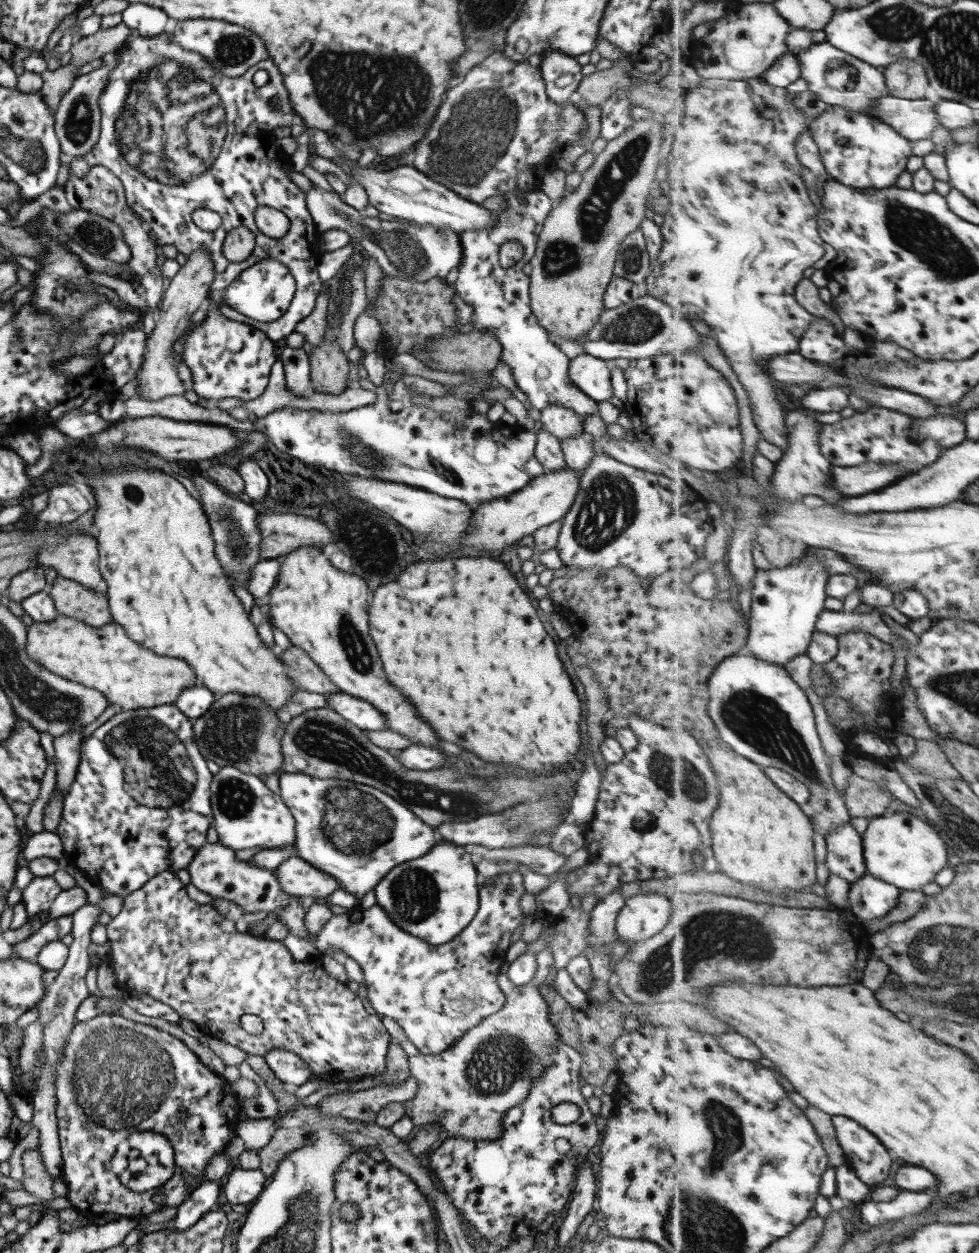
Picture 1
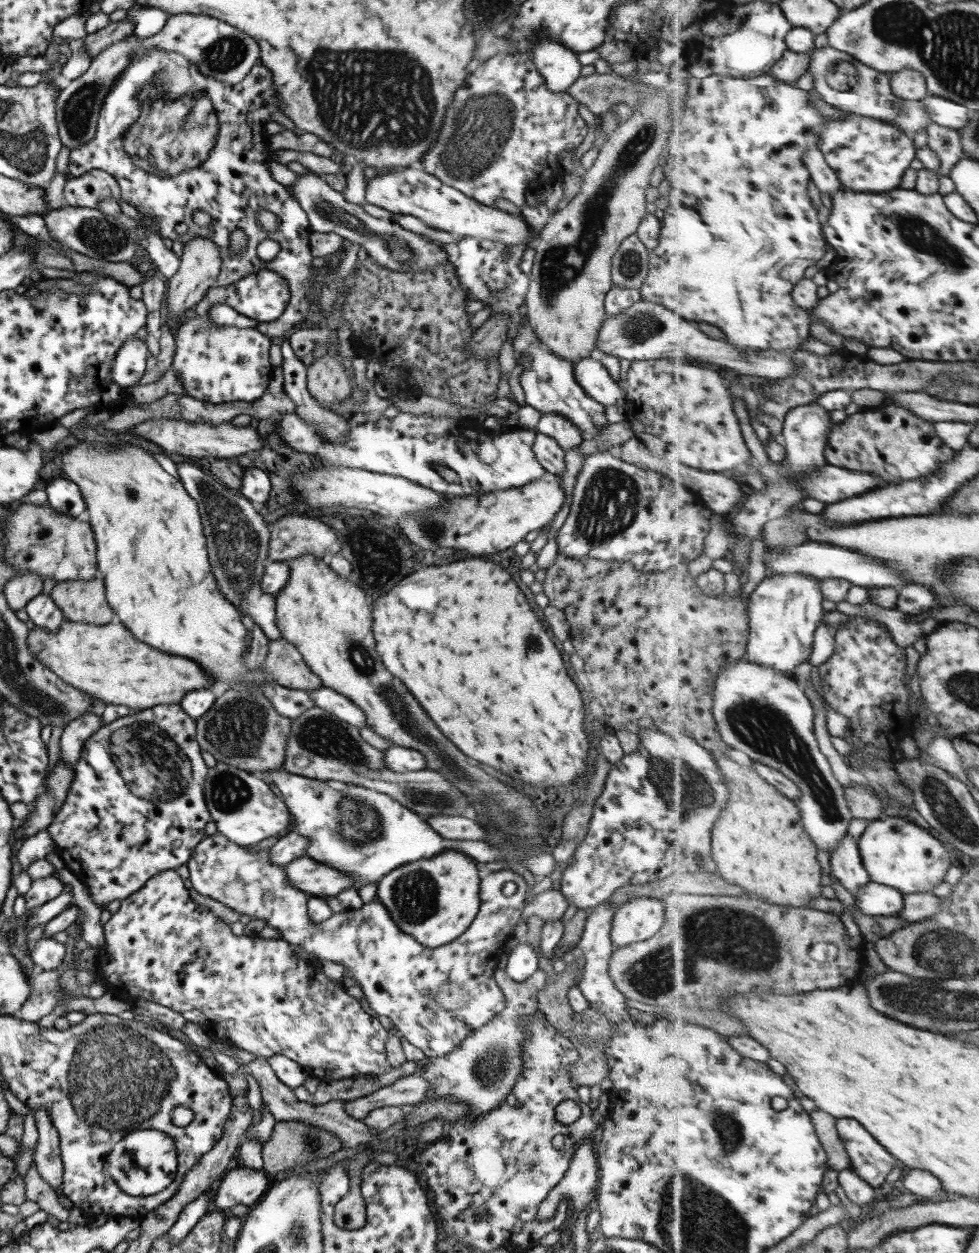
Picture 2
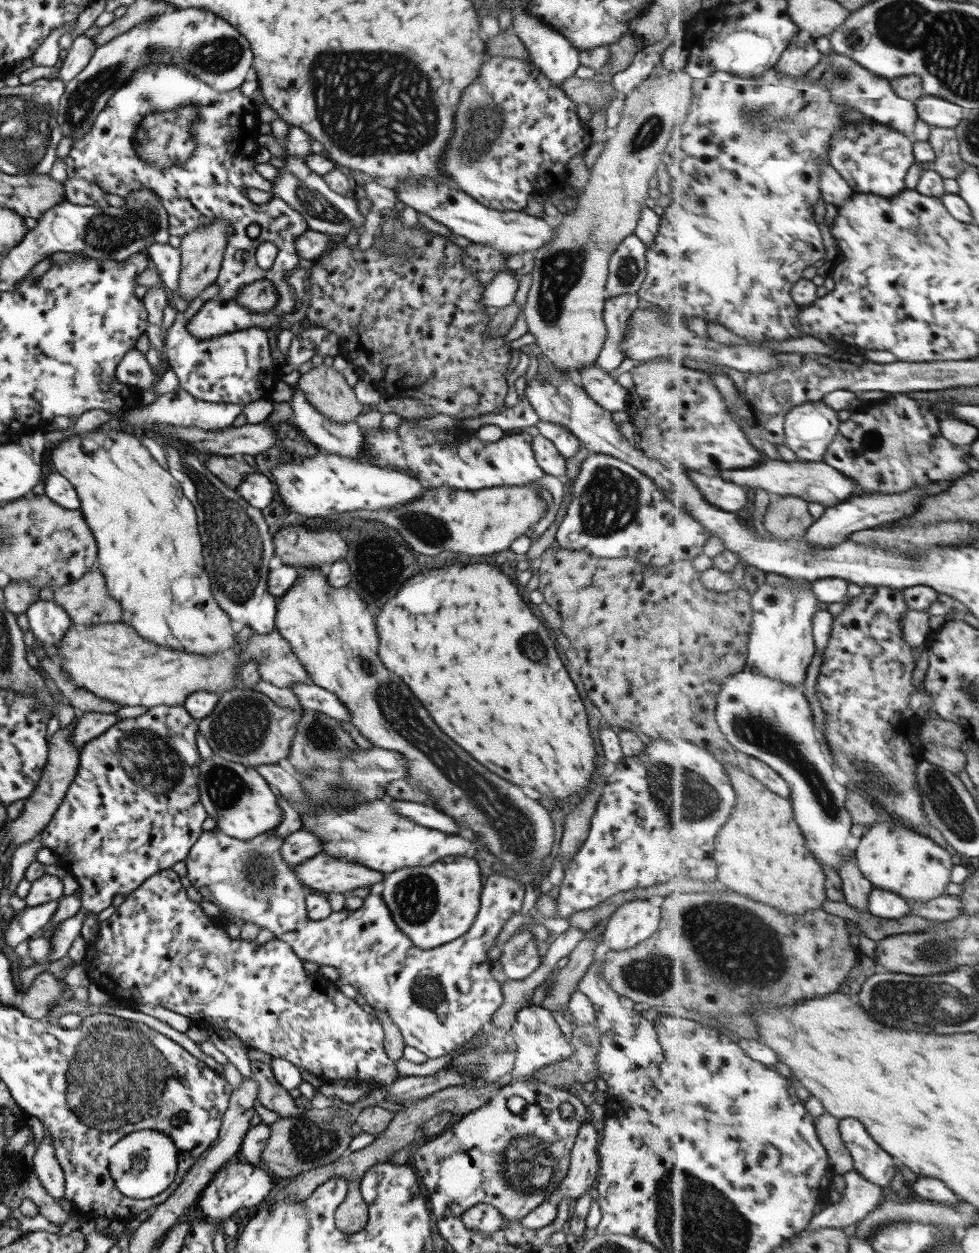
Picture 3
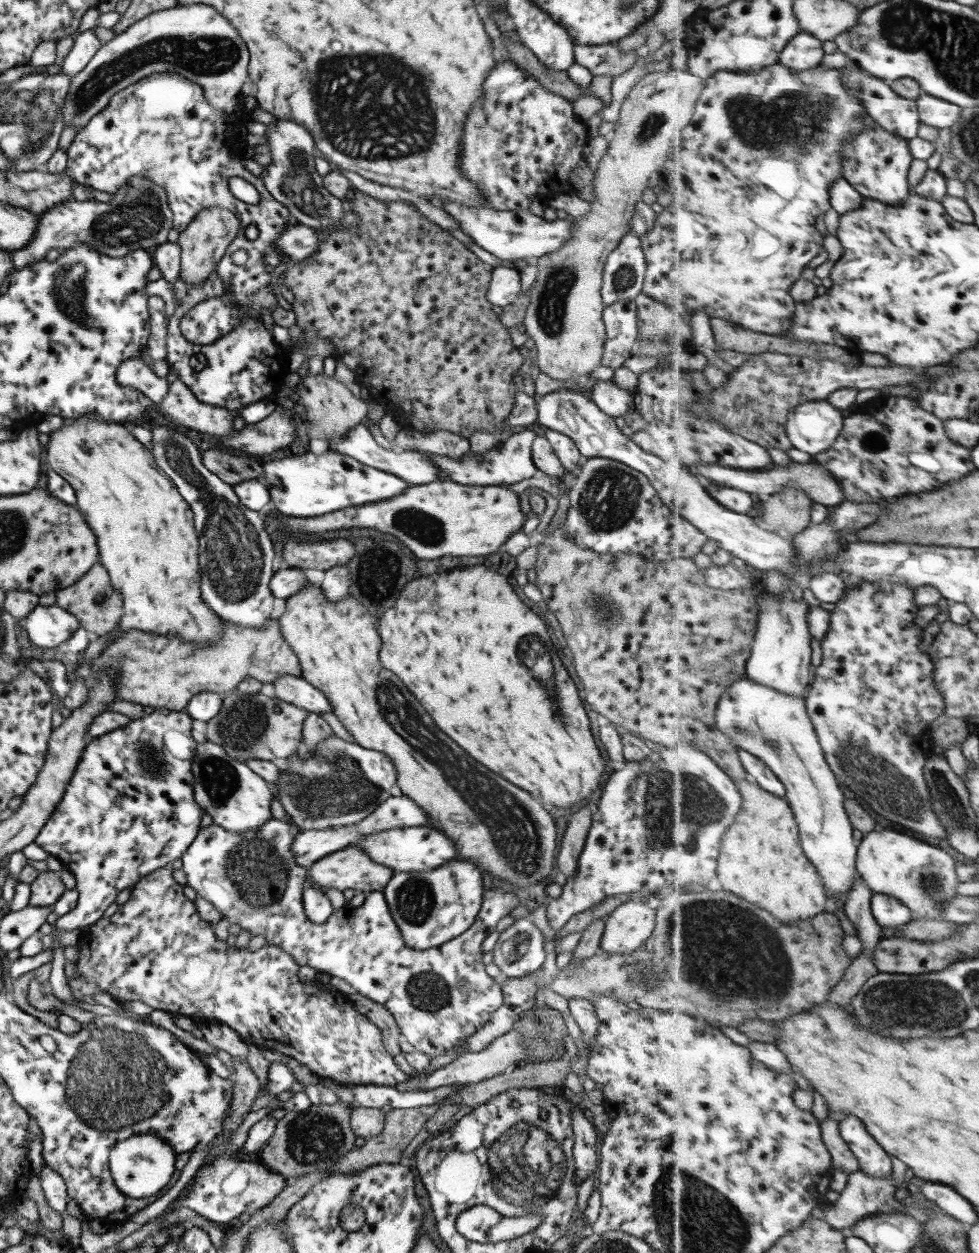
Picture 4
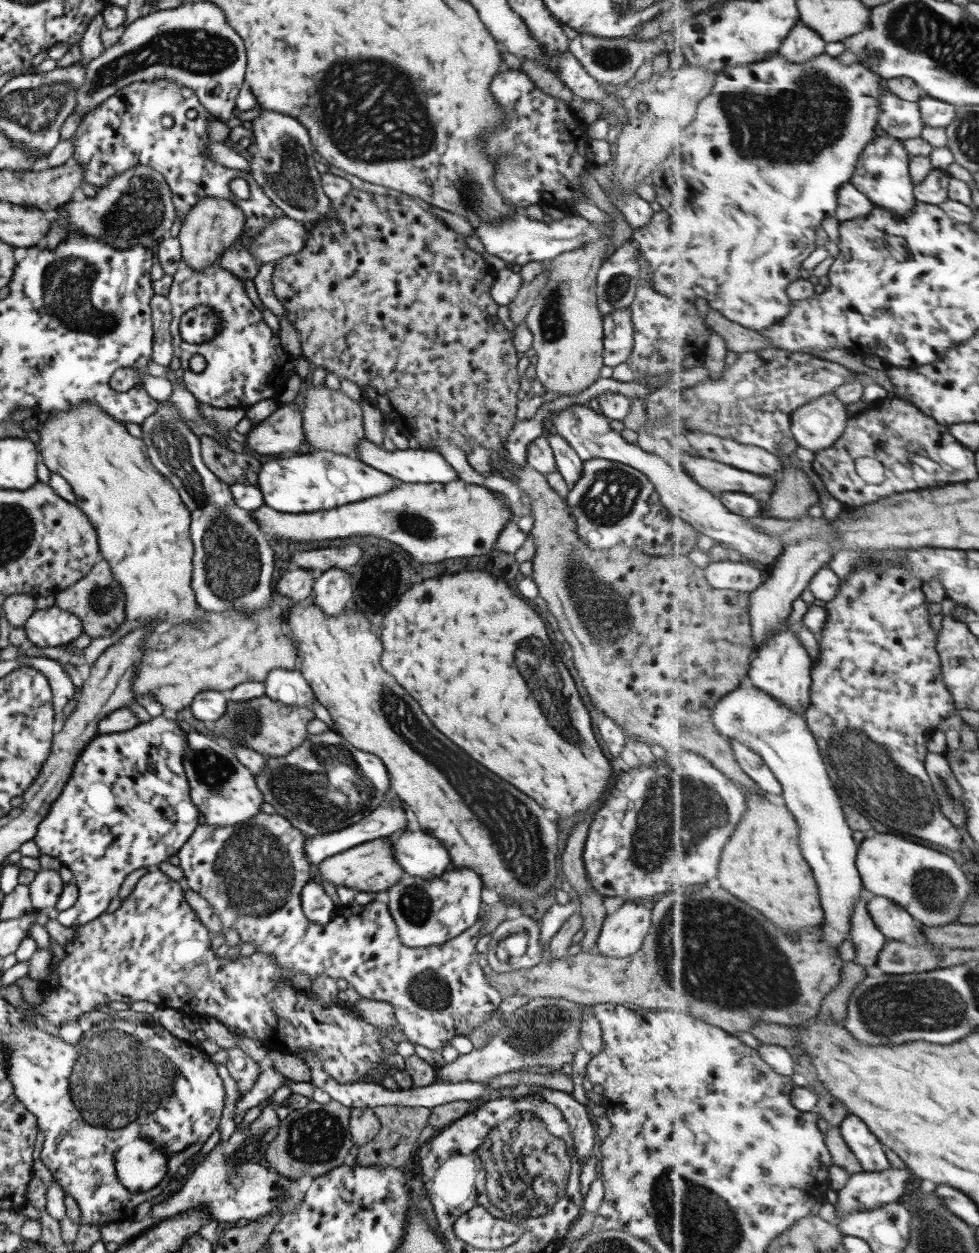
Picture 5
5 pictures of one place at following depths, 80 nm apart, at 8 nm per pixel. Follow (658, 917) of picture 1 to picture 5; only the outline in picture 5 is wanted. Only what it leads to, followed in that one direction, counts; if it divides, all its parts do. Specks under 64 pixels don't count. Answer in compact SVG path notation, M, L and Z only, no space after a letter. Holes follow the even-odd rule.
M625 901L612 914L605 915L596 938L594 951L607 957L624 958L640 949L650 927L649 903Z

